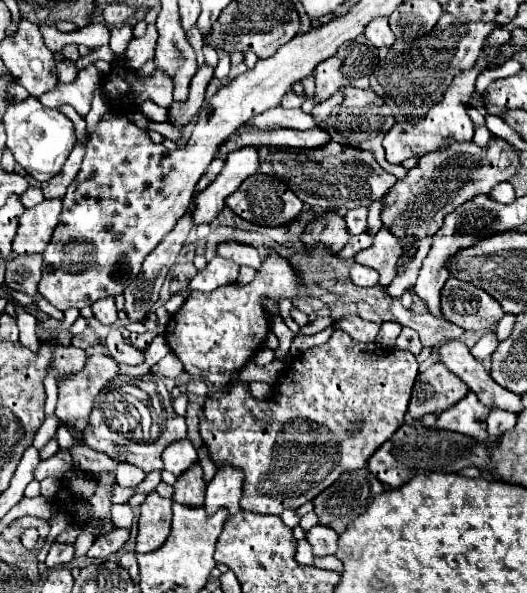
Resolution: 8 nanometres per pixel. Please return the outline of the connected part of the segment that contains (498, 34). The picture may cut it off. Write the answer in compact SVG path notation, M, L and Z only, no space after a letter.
M496 28L492 31L492 33L489 35L487 42L484 43L482 47L482 52L487 49L487 47L497 47L502 44L505 44L507 41L509 41L511 37L511 34L509 31L503 29L503 28Z

